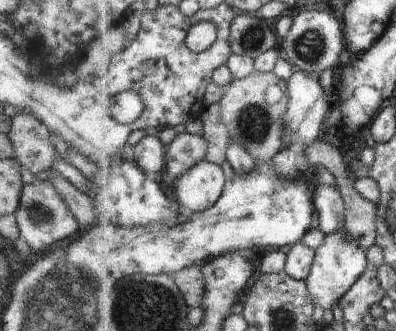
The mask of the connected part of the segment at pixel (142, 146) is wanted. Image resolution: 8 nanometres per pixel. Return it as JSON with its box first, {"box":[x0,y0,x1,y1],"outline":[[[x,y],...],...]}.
{"box":[134,136,167,172],"outline":[[[159,136],[137,137],[134,158],[144,172],[162,172],[167,168],[167,146]]]}

